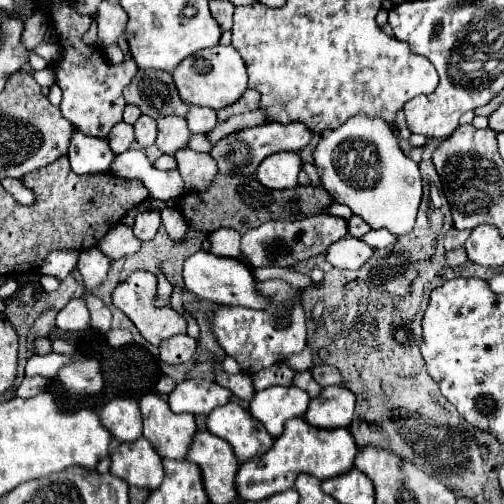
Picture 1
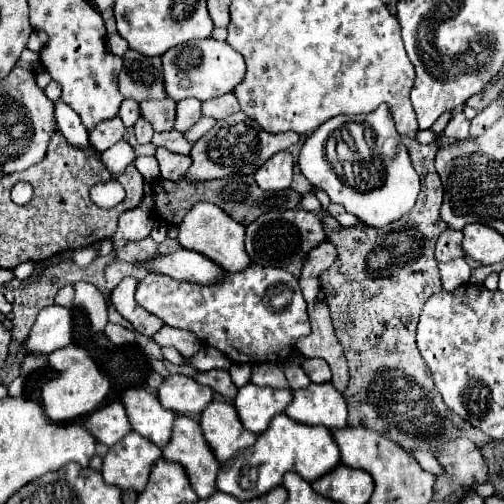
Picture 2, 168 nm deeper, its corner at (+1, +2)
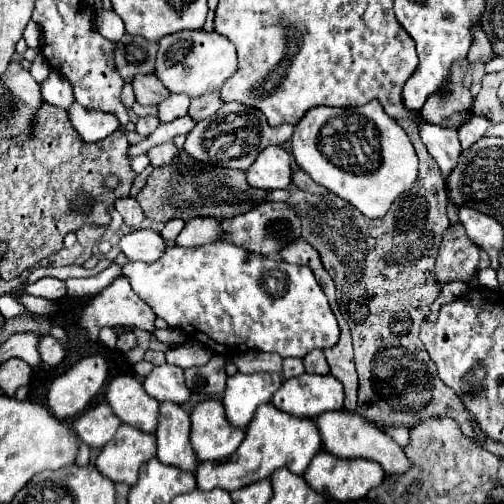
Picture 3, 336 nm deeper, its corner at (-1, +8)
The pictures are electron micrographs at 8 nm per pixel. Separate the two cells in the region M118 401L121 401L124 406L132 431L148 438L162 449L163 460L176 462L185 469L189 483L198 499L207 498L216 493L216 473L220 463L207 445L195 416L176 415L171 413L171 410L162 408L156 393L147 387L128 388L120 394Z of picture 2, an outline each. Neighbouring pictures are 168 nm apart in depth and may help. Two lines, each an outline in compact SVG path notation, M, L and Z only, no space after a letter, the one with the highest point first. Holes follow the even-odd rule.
M132 387L120 394L132 431L162 449L169 443L176 413L162 408L157 395L147 387Z
M175 416L169 443L162 448L162 457L166 462L176 462L185 469L189 483L198 499L207 498L216 493L216 473L219 470L220 463L207 445L205 437L203 437L203 431L201 431L195 416Z

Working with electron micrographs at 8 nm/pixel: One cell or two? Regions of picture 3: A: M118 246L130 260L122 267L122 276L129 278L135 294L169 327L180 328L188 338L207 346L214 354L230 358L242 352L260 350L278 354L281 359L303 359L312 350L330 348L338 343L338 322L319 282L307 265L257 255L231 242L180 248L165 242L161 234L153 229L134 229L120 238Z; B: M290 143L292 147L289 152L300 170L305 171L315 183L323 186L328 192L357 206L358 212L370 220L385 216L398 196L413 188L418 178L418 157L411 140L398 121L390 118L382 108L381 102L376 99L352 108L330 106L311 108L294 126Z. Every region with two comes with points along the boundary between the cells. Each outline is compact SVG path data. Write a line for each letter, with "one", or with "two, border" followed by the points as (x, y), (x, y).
A: two, border (169, 244), (162, 255), (152, 263), (144, 263), (142, 261), (130, 262)
B: one

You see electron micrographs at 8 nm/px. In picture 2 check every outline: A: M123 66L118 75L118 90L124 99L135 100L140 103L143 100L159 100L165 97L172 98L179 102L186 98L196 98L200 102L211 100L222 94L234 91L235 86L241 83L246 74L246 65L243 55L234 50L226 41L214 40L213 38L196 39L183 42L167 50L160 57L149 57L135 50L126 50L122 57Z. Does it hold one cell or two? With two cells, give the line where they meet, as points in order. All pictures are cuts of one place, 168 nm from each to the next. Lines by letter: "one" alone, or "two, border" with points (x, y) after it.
A: two, border (160, 56), (162, 84), (167, 96)

